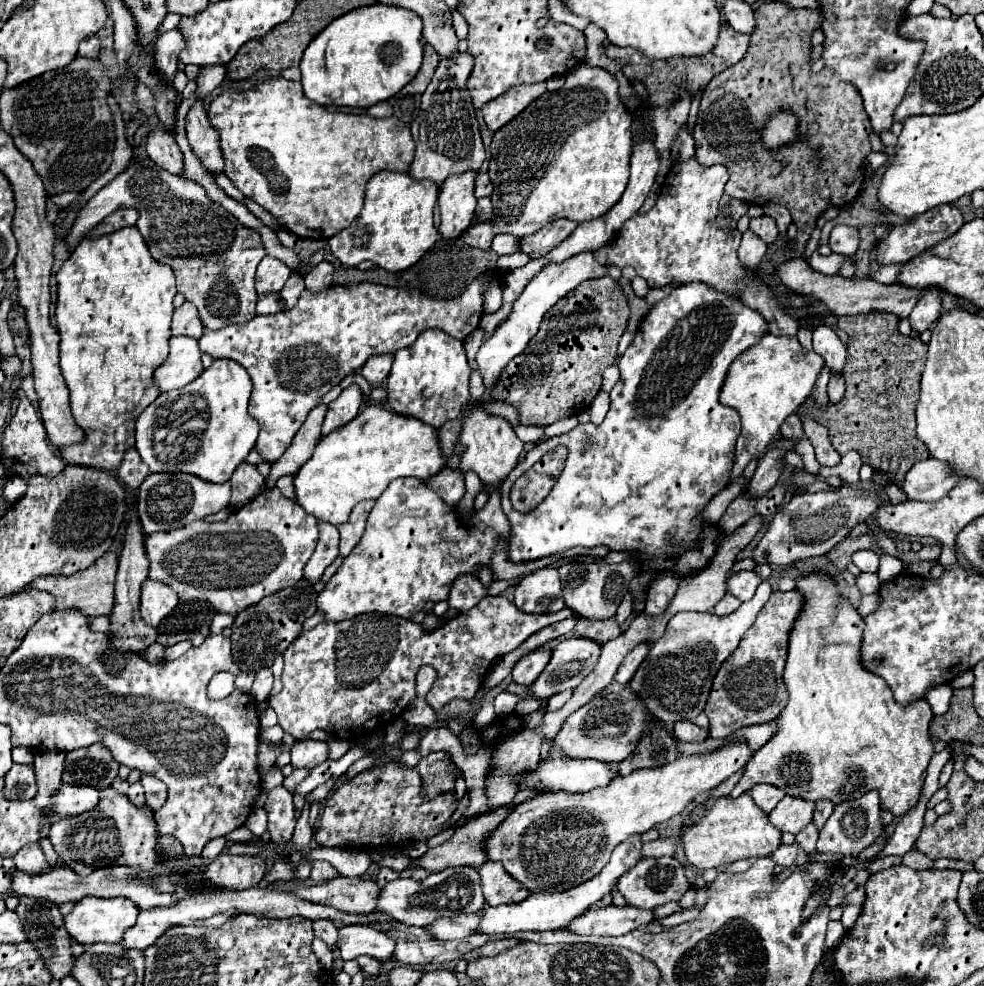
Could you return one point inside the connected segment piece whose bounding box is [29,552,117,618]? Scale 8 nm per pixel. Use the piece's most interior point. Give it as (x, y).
(91, 591)

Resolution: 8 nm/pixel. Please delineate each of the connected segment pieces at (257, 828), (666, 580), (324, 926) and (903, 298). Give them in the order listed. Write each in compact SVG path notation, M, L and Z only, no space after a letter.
M251 812L245 826L253 832L253 836L261 836L267 830L267 812Z
M663 574L663 576L657 576L647 592L647 602L645 602L645 614L655 618L655 616L661 616L665 614L667 606L671 604L675 592L677 592L677 586L679 586L679 580L673 576L673 574Z
M315 920L313 922L313 932L317 938L321 938L331 950L337 948L337 926L329 920Z
M803 258L783 262L777 268L777 280L797 294L805 294L805 296L811 296L811 298L823 302L837 316L869 314L869 312L893 312L899 318L907 318L911 314L911 310L915 308L917 300L921 298L921 294L925 292L925 288L905 288L899 284L885 286L885 284L879 284L871 278L867 278L867 280L845 280L839 274L823 276L823 274L811 270L811 266Z

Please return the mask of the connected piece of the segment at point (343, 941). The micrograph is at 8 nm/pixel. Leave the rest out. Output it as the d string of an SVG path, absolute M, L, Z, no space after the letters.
M343 926L339 928L339 952L343 960L355 960L365 954L385 962L393 958L395 940L371 926Z

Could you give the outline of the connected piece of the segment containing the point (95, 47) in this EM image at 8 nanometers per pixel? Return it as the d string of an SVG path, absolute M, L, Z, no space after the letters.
M89 36L87 40L83 40L81 46L79 46L79 54L97 58L97 54L99 54L99 38L97 36Z

